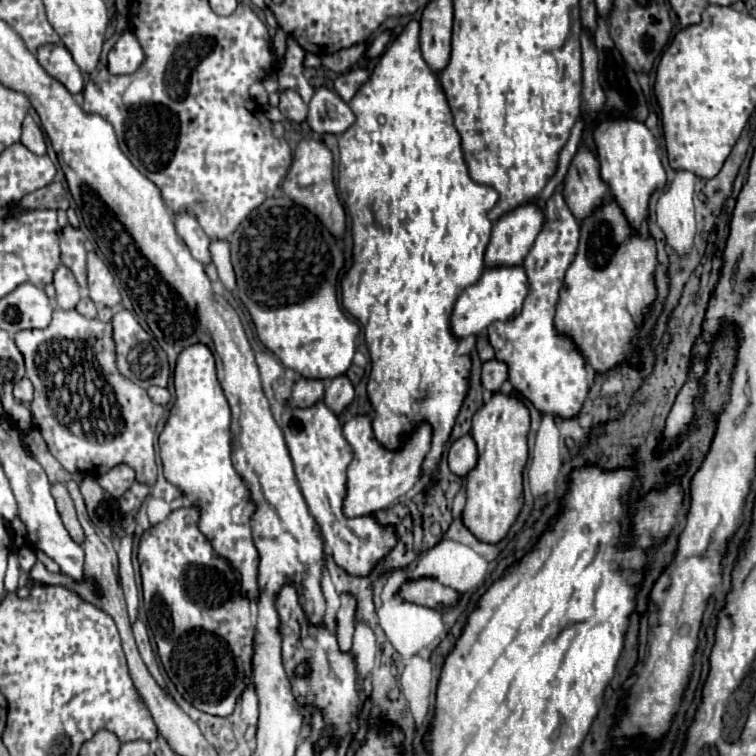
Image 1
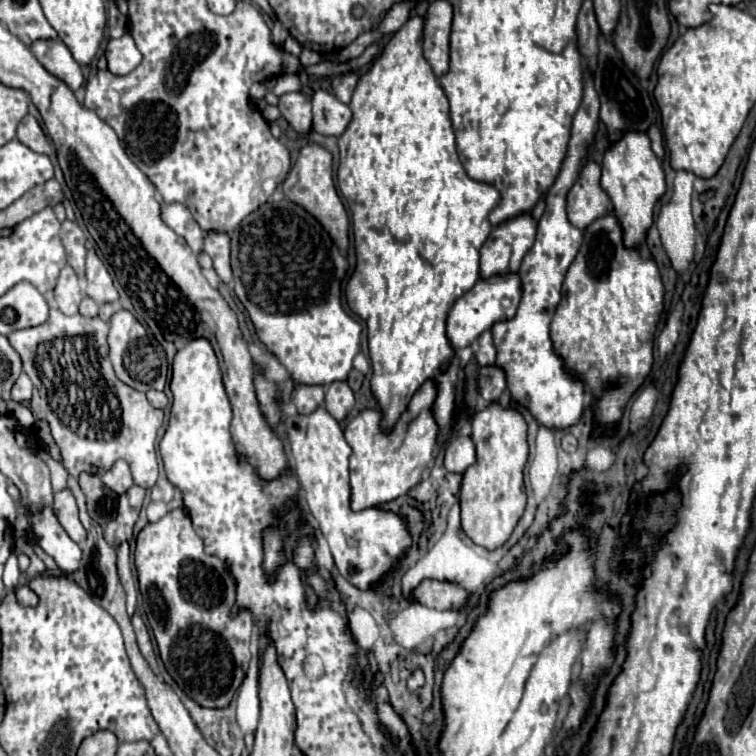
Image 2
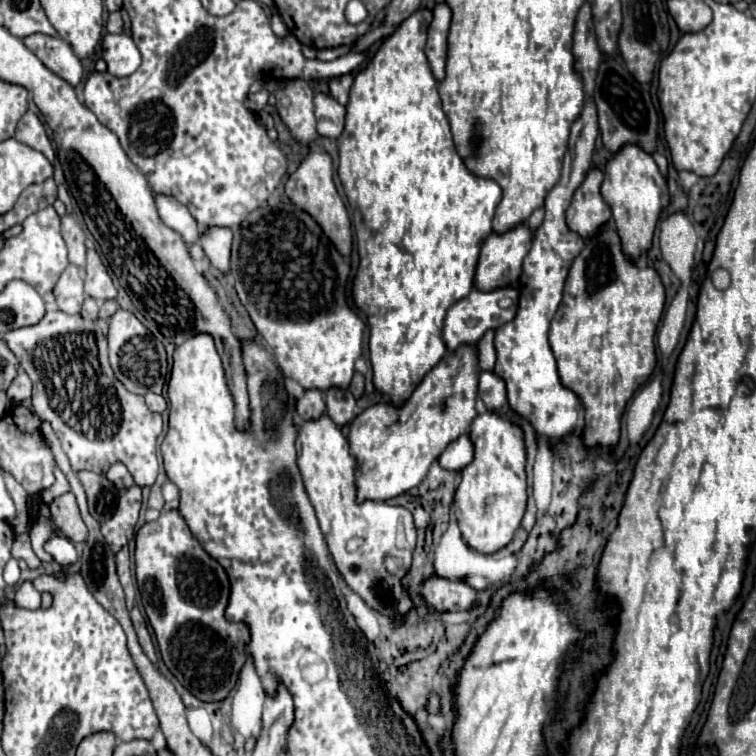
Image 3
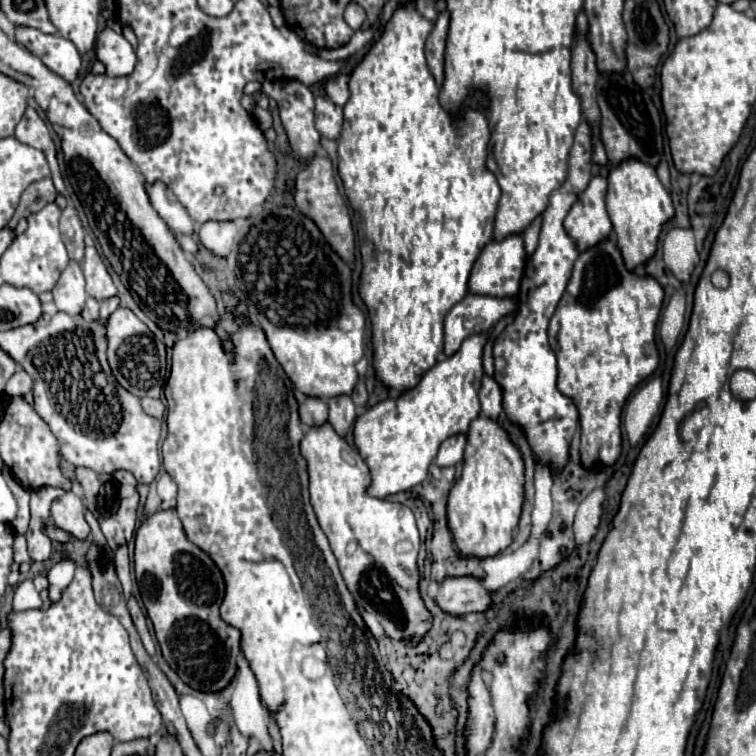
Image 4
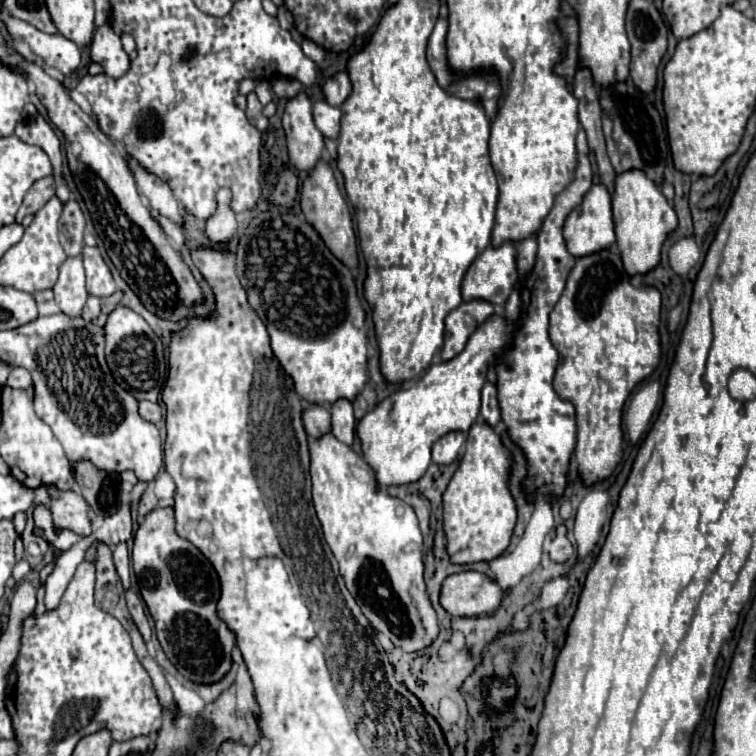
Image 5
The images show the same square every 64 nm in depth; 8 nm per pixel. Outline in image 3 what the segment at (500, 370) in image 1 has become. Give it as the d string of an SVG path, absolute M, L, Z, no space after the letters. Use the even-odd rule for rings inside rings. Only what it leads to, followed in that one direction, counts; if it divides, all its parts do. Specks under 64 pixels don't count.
M480 372L478 396L482 398L486 410L500 410L506 402L506 384L494 372Z

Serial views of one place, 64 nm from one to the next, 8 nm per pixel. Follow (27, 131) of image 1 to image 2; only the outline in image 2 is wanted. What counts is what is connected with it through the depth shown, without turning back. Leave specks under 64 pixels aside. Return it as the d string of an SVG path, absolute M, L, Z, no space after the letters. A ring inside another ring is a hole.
M26 114L26 116L24 116L24 120L22 120L20 126L18 126L16 138L18 138L22 144L26 144L30 150L34 150L34 152L40 152L40 154L48 154L48 152L50 152L46 134L44 134L44 130L40 128L38 120L36 120L32 114Z

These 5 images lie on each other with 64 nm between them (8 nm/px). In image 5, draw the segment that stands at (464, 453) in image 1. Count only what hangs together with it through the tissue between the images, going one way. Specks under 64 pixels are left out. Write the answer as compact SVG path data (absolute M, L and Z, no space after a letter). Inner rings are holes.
M448 432L444 438L436 440L432 446L432 460L436 464L450 464L458 458L458 452L464 444L464 434L462 432Z

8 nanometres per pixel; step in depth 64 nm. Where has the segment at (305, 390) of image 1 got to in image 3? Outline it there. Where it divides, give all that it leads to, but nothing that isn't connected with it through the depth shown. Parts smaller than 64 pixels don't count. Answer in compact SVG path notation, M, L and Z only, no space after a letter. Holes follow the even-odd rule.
M306 390L304 396L296 402L296 410L302 420L312 420L320 418L320 414L326 412L326 402L324 394L320 390Z

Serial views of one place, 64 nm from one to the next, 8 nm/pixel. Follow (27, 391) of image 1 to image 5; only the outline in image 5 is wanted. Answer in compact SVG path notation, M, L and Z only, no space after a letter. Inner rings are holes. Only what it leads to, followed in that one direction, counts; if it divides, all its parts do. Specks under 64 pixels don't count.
M12 368L12 374L8 376L8 386L10 386L10 388L30 390L30 386L32 386L30 372L28 372L26 368Z

